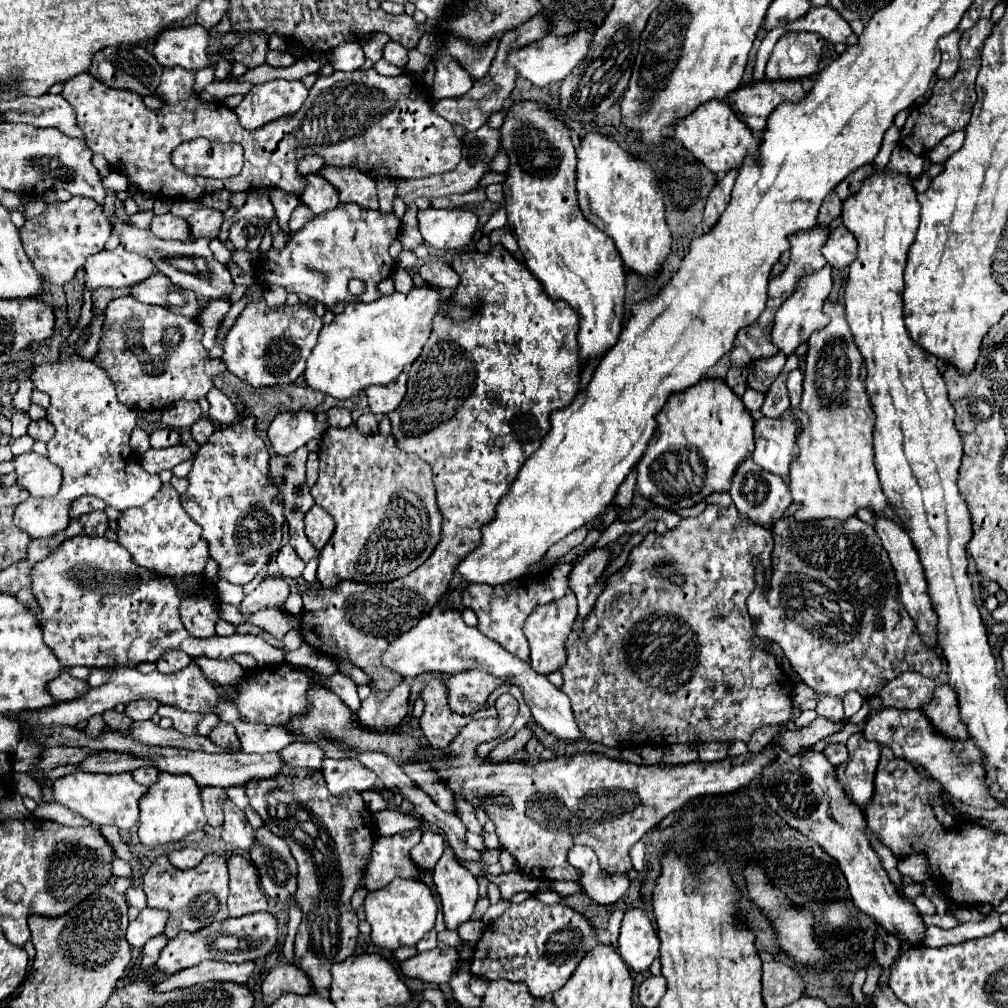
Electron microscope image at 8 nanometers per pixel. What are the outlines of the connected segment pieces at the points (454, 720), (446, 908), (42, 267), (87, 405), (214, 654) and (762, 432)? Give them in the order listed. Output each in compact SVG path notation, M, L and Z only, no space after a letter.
M433 678L425 686L421 698L425 702L425 710L419 724L429 740L429 746L435 750L445 750L451 742L451 736L455 736L469 720L483 716L483 712L475 712L473 716L459 716L455 712L449 712L447 694L445 688L439 684L439 678Z
M447 848L433 868L433 882L441 896L445 924L449 930L455 930L473 914L479 898L477 878L453 856L453 850Z
M73 196L67 202L51 202L47 204L47 210L43 214L27 218L19 234L25 254L29 256L33 268L37 268L41 280L51 286L63 286L73 280L75 272L91 254L103 250L105 242L111 236L111 230L111 224L103 216L103 210L95 200Z
M75 354L63 362L37 366L31 380L37 390L51 396L47 420L53 424L55 434L47 444L47 458L61 468L63 484L55 498L27 498L21 502L13 514L13 524L17 524L17 528L31 538L45 538L61 532L69 524L69 502L81 494L97 496L107 506L123 512L143 506L159 492L163 486L161 478L157 474L147 474L129 448L129 434L137 426L137 412L121 406L107 372L101 372L97 364L85 362Z
M75 536L65 540L47 560L39 562L33 568L33 594L43 608L41 628L45 644L53 650L63 668L87 666L87 668L115 668L115 666L131 666L135 668L141 662L157 662L163 650L181 648L191 658L193 656L209 656L209 658L231 658L237 652L251 654L259 666L273 668L273 664L283 664L285 654L279 648L269 646L265 640L257 636L211 636L205 640L197 640L185 632L179 620L179 590L171 576L161 576L157 572L145 570L137 566L129 552L121 548L117 542L109 542L97 536Z
M761 418L755 422L755 452L753 460L763 470L785 476L789 472L793 454L797 456L795 434L797 426L791 418Z

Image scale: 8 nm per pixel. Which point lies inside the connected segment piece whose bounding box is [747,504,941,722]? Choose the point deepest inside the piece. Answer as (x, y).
(833, 606)

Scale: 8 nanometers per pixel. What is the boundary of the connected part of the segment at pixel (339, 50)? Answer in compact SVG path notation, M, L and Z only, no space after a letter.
M357 42L339 44L337 48L333 48L333 52L329 52L329 64L333 66L333 70L353 72L361 68L363 62L365 62L365 54Z

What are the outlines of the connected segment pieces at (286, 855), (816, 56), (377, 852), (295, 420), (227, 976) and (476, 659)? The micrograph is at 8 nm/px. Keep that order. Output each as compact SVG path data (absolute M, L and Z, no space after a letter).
M267 826L255 830L255 844L249 850L253 864L261 874L261 888L275 902L285 902L297 890L297 862L283 838L269 832Z
M813 32L781 36L767 60L765 80L801 80L817 74L823 38Z
M407 830L391 838L377 838L371 852L371 862L365 870L365 888L385 888L393 878L421 878L427 874L417 868L409 856L411 848L419 842L421 830Z
M285 412L271 422L267 436L275 454L287 456L297 448L305 446L309 440L321 438L323 432L325 428L315 422L313 412L297 412L297 414Z
M207 960L207 962L201 962L199 966L169 974L167 978L161 980L161 984L157 984L157 990L167 992L167 990L175 990L175 988L187 988L187 986L193 986L199 982L209 982L209 980L245 984L251 978L253 970L255 970L255 962L251 962L251 960L241 962L241 964Z
M439 604L433 606L433 610L417 622L417 626L389 642L387 650L381 654L381 662L391 672L401 674L405 680L411 680L421 672L445 672L449 676L469 670L489 672L509 684L515 684L523 692L523 698L531 708L535 722L539 722L545 730L553 732L557 738L563 740L581 738L581 730L573 720L569 698L559 688L555 688L543 674L537 674L529 662L509 654L505 648L501 648L501 644L485 638L477 628L469 628L463 622L461 612L453 608L445 608Z

